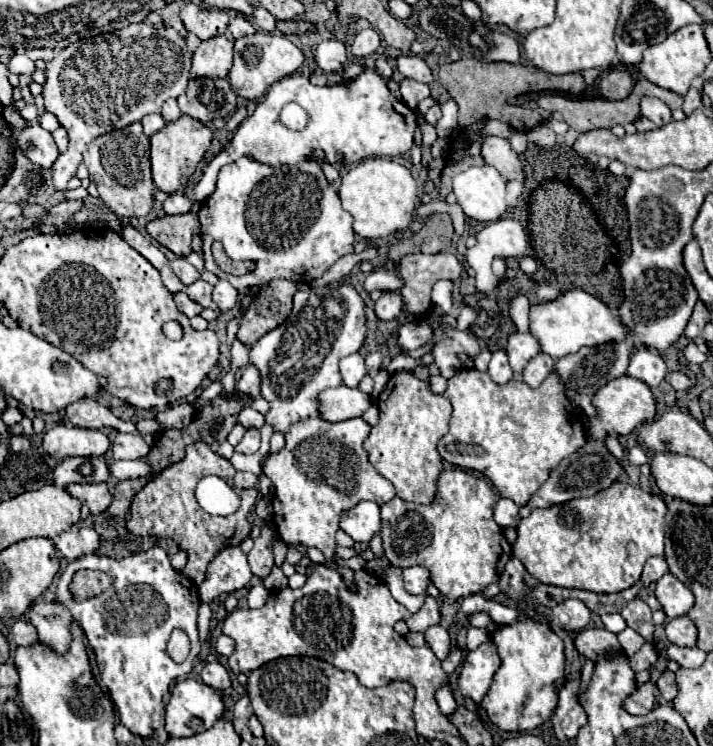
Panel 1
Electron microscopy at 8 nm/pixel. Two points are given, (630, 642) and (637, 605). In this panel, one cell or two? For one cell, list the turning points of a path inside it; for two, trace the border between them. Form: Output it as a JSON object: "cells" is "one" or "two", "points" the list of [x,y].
{"cells":"two","points":[[628,626],[632,630],[639,632],[644,637],[645,644]]}

